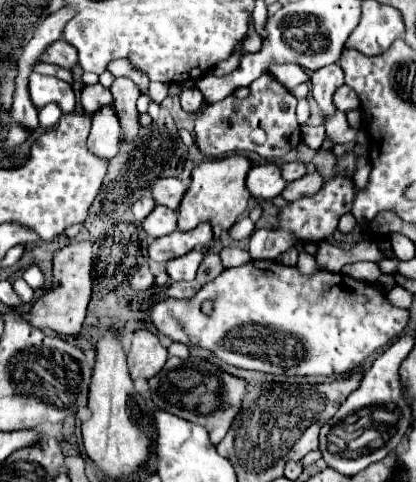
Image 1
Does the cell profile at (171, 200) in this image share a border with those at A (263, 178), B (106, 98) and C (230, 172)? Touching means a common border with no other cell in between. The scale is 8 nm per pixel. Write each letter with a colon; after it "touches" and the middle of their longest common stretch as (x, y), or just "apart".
A: apart
B: apart
C: touches (182, 197)

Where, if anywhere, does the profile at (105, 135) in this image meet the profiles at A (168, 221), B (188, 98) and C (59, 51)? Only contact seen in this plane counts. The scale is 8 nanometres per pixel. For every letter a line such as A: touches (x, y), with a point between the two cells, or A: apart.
A: apart
B: apart
C: apart

